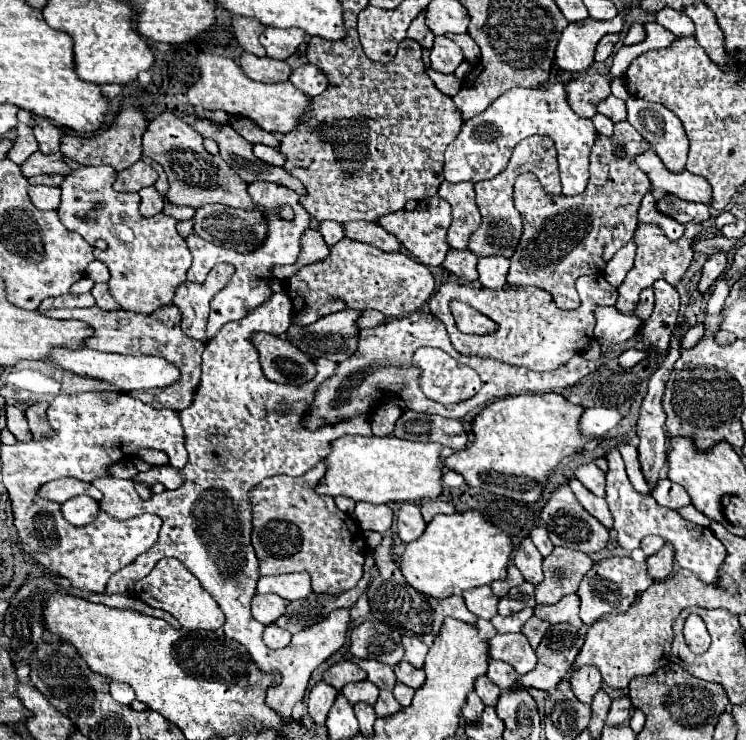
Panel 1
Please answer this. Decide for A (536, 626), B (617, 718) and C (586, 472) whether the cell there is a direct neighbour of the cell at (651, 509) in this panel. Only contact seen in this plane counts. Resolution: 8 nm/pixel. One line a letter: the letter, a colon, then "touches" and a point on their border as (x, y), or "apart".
A: apart
B: apart
C: touches (605, 485)

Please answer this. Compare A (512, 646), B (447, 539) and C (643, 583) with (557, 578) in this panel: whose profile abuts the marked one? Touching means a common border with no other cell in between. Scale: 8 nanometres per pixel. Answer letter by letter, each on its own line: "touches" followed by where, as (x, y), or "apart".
A: apart
B: apart
C: touches (584, 576)

